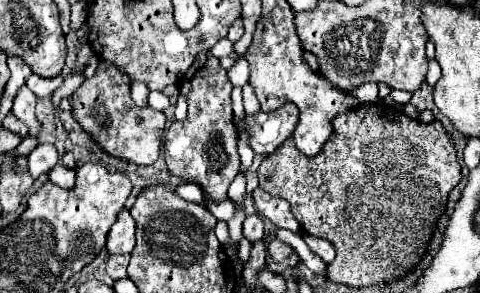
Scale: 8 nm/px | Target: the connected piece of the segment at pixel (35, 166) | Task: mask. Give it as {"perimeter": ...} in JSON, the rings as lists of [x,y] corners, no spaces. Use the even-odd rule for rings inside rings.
{"perimeter":[[[39,144],[29,156],[27,156],[27,166],[29,166],[29,174],[33,176],[33,180],[37,180],[41,174],[49,172],[59,160],[59,154],[55,150],[53,144]]]}

